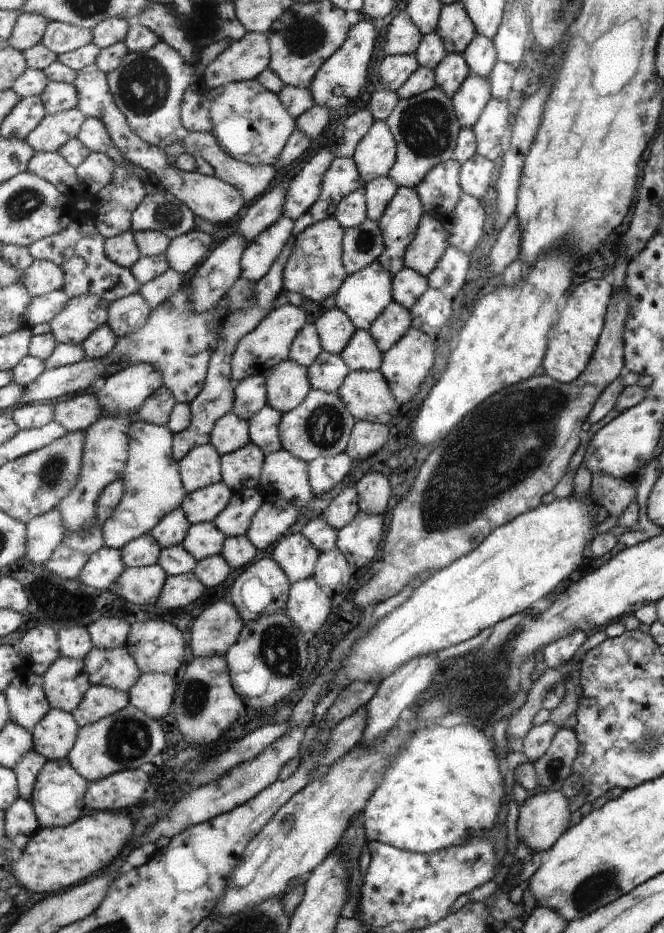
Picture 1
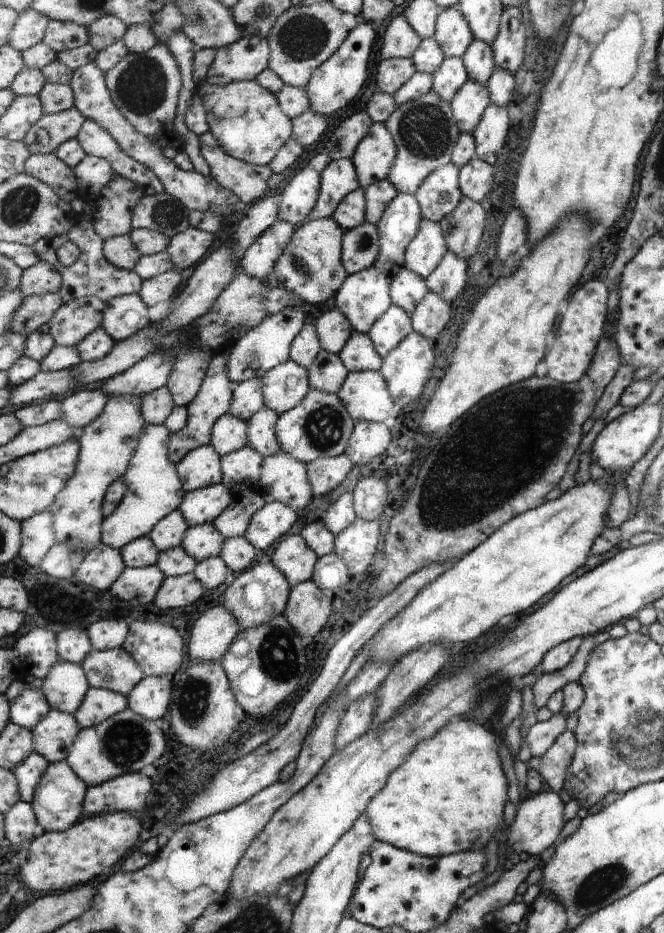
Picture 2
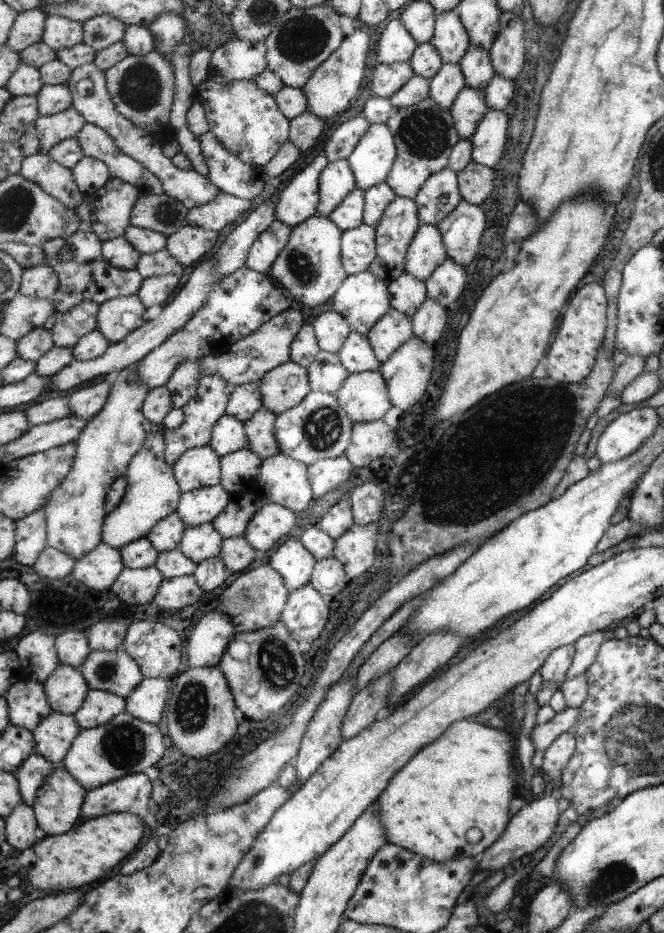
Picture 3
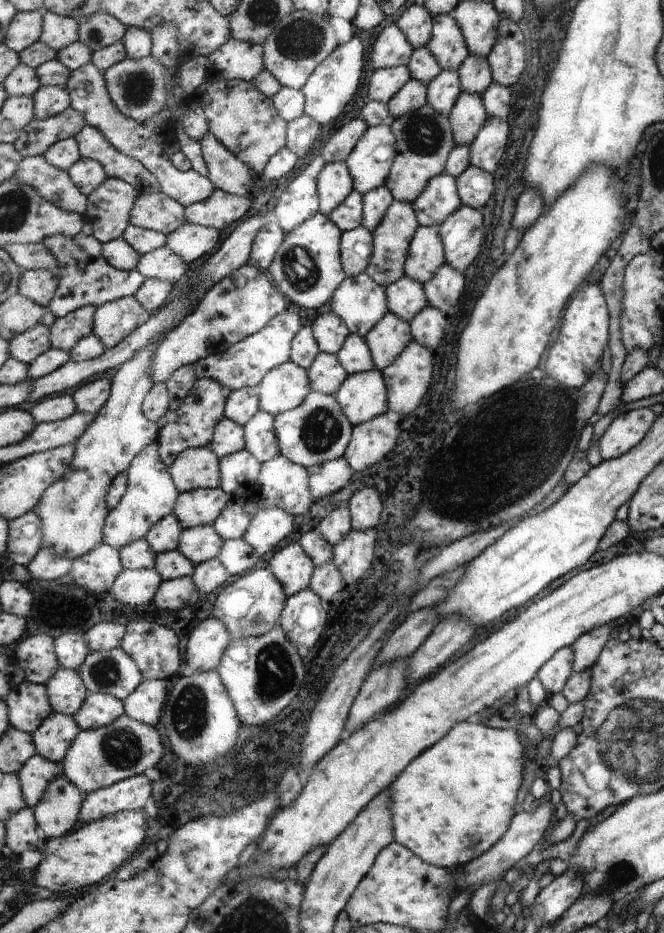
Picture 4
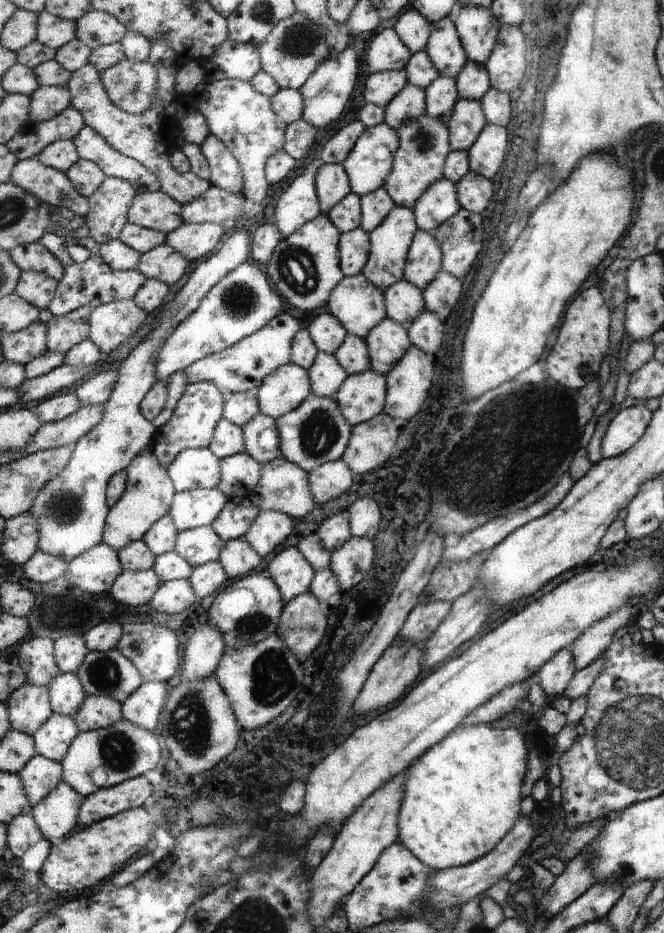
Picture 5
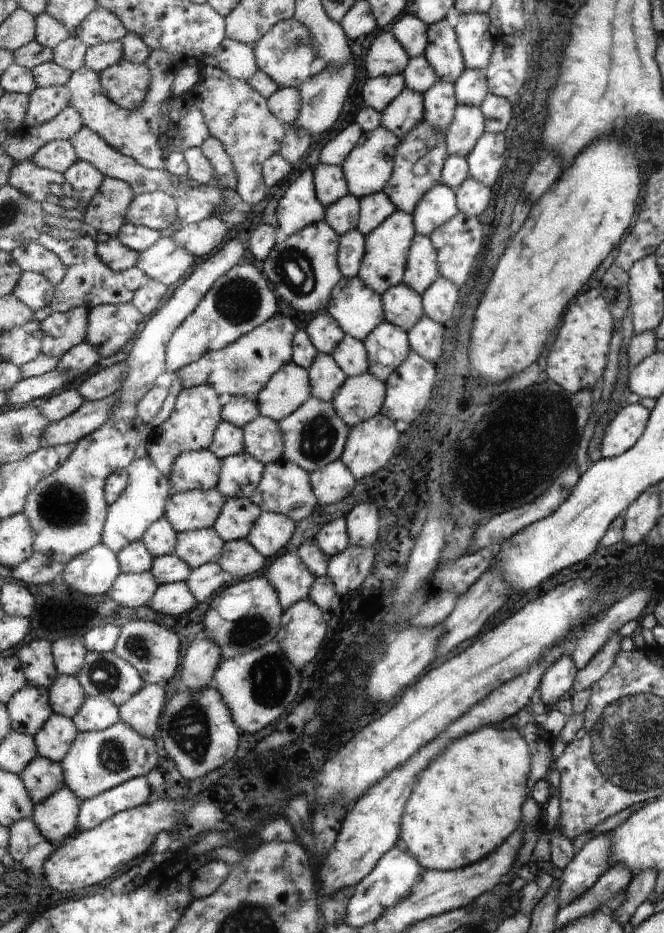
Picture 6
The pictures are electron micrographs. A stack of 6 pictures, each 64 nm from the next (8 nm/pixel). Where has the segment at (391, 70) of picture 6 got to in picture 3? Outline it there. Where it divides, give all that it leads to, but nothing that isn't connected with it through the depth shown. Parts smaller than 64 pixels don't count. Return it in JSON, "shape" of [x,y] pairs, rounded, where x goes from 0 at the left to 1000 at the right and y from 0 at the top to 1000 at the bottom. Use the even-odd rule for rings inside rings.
{"shape":[[[602,20],[584,24],[574,36],[569,47],[568,64],[572,69],[593,69],[593,66],[616,66],[620,62],[627,43]]]}

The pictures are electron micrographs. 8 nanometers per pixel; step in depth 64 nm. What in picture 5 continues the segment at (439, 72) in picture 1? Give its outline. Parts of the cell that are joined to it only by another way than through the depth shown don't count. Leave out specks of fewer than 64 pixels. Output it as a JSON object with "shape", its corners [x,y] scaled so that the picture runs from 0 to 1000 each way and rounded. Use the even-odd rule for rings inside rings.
{"shape":[[[661,79],[661,84],[654,86],[640,98],[645,122],[661,125],[673,132],[681,124],[684,113],[693,106],[687,85]]]}

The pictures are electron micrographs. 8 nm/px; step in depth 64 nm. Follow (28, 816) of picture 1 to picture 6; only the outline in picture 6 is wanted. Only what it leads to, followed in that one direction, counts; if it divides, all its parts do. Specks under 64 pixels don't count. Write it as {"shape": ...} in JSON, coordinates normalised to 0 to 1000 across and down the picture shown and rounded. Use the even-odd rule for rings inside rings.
{"shape":[[[53,877],[30,879],[17,885],[17,915],[27,924],[33,924],[36,919],[51,907],[63,905],[72,900],[60,890]]]}

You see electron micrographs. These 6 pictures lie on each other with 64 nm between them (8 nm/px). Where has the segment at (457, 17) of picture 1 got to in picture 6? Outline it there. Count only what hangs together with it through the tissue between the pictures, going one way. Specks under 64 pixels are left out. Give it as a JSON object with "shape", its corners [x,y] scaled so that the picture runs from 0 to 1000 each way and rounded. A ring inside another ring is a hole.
{"shape":[[[666,20],[661,25],[649,26],[642,36],[645,47],[639,62],[655,74],[660,87],[684,91],[703,74],[685,30],[678,28],[672,20]]]}

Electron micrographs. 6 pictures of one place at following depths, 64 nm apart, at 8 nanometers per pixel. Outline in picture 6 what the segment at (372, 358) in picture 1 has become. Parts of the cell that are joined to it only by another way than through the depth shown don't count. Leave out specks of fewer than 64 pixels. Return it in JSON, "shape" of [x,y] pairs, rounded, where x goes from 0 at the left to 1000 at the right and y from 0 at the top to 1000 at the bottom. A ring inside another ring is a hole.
{"shape":[[[524,358],[512,364],[511,371],[500,379],[506,390],[517,395],[523,403],[542,403],[557,398],[557,383],[553,380],[551,370]]]}

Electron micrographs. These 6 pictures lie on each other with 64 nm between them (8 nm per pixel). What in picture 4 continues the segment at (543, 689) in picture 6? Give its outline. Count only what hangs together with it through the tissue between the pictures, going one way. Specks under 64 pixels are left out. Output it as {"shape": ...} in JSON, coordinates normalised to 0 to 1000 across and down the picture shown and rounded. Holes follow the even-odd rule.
{"shape":[[[860,692],[837,698],[810,720],[809,726],[827,745],[845,743],[860,727],[864,720],[864,701],[866,698]]]}

